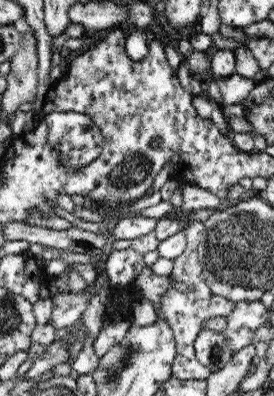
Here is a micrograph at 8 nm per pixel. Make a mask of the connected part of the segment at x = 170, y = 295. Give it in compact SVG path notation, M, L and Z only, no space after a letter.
M203 208L196 210L190 214L191 222L184 227L186 235L186 248L179 257L173 260L173 275L175 275L175 289L167 290L162 296L163 314L167 319L167 323L173 329L174 339L176 342L176 355L171 366L171 378L180 380L206 380L210 376L210 369L203 366L197 359L194 351L194 342L197 335L202 331L203 325L207 321L213 321L215 317L223 317L227 319L233 310L234 303L223 297L213 295L206 286L202 266L198 261L197 247L201 241L204 221L219 209Z

